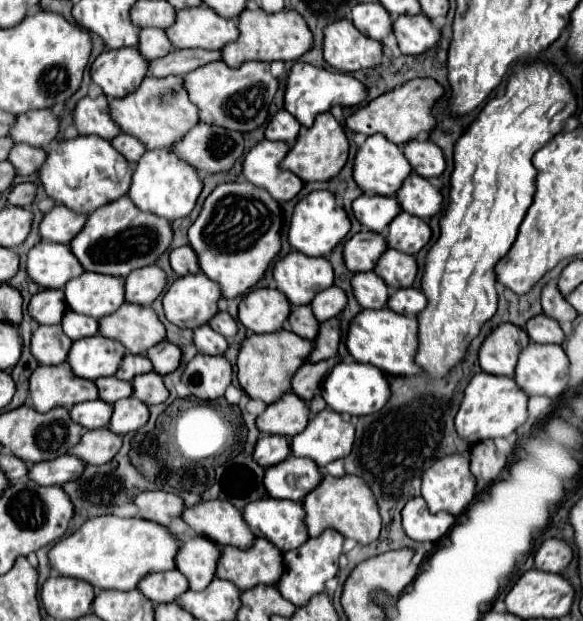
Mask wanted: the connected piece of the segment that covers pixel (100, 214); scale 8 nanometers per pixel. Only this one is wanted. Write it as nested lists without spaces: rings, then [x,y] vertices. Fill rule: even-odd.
[[[123,196],[121,200],[113,200],[113,204],[105,204],[105,208],[93,212],[83,230],[71,240],[69,248],[87,272],[127,276],[131,270],[155,264],[155,260],[169,248],[171,236],[169,220],[157,218],[149,212],[139,212],[135,204]]]

